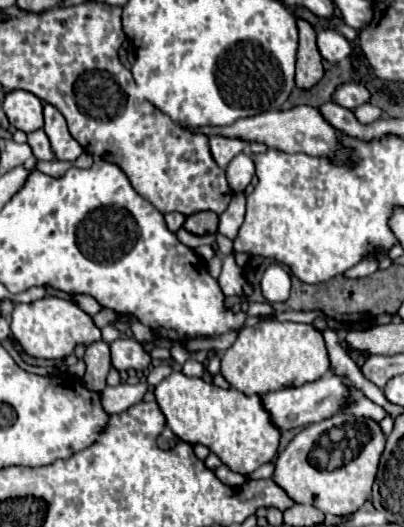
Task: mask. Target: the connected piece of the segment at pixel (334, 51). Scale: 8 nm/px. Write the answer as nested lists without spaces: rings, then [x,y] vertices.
[[[320,30],[316,44],[318,44],[318,52],[322,54],[322,58],[328,60],[330,64],[336,64],[348,58],[348,54],[352,52],[348,40],[334,30]]]

